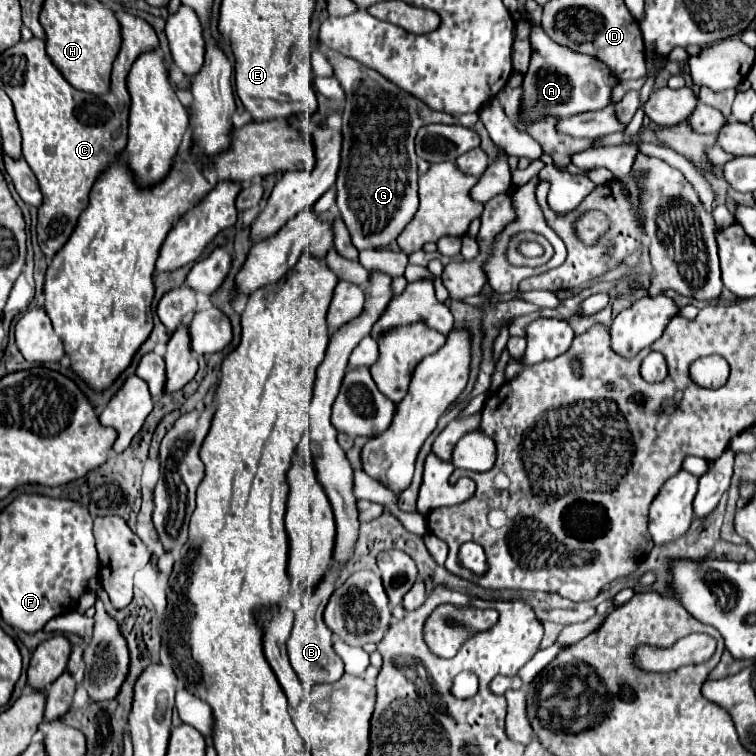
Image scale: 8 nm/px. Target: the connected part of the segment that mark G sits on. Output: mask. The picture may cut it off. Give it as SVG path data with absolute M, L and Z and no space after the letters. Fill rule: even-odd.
M316 41L316 49L326 55L328 63L334 69L334 77L340 81L346 93L346 103L342 111L342 161L336 179L336 207L340 209L340 217L344 219L352 245L362 251L370 247L382 247L394 241L402 229L410 223L414 213L418 211L418 167L416 167L416 153L414 153L414 137L418 127L428 123L446 123L454 125L456 119L448 113L436 113L426 107L420 99L412 97L410 93L402 91L388 79L384 79L374 69L364 67L352 57L340 55L324 47L324 43Z

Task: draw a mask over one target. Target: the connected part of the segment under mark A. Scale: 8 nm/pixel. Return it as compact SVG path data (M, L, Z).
M534 17L518 21L530 27L532 45L530 65L522 81L524 99L520 99L520 107L524 107L526 113L524 119L514 121L520 131L526 131L524 123L528 123L528 119L544 119L544 115L556 115L558 119L564 119L586 111L598 111L612 103L612 87L618 85L620 79L612 75L612 69L608 69L608 65L592 59L590 55L580 55L576 51L568 51L568 47L560 47L558 43L554 43L554 39L548 39L546 31L540 27L540 21L536 21Z

